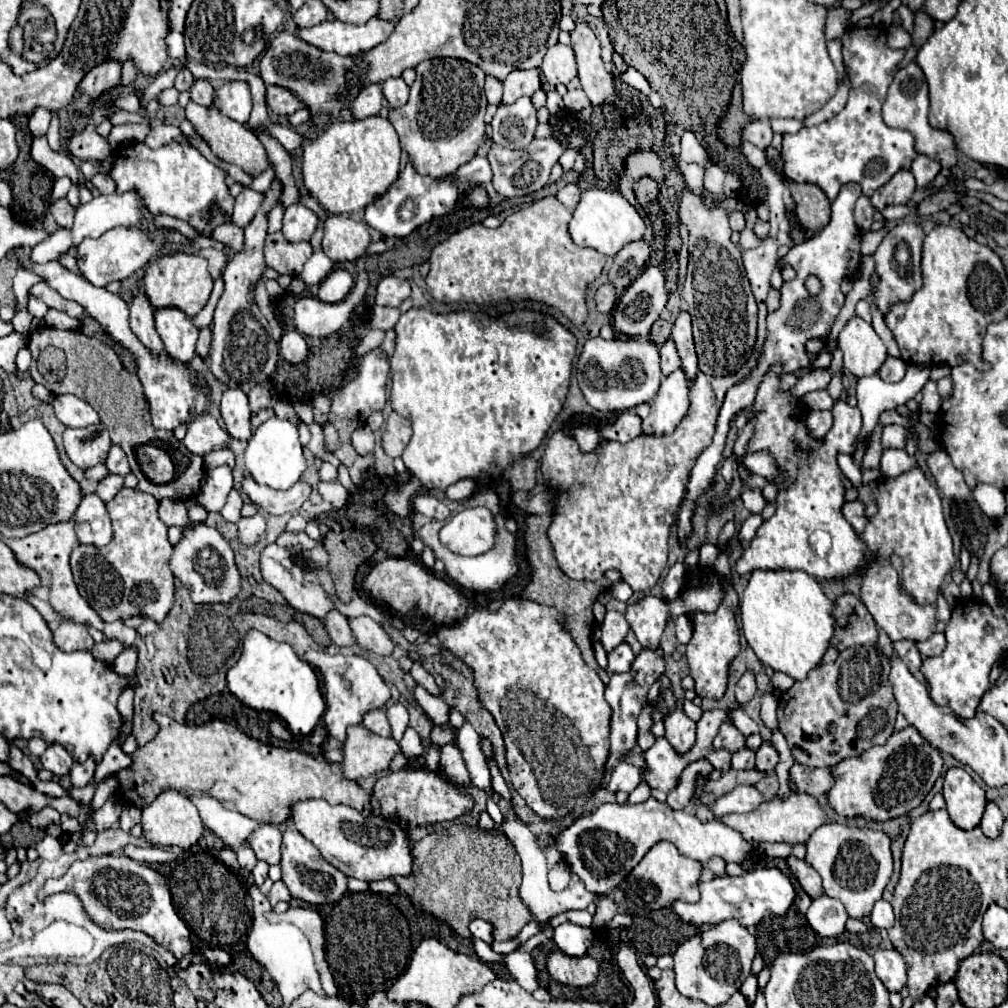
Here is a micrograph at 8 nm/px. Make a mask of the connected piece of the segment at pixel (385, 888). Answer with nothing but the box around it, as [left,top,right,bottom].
[369,879,397,894]

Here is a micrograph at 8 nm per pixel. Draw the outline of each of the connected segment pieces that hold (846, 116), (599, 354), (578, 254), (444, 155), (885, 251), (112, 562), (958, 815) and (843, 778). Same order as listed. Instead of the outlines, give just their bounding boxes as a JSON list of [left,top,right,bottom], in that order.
[[782,27,918,201],[576,339,660,411],[426,197,606,327],[390,59,484,177],[874,223,924,315],[70,487,174,623],[942,767,986,831],[828,725,942,821]]

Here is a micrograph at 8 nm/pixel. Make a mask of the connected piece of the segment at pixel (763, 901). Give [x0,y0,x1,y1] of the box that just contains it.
[672,869,794,927]

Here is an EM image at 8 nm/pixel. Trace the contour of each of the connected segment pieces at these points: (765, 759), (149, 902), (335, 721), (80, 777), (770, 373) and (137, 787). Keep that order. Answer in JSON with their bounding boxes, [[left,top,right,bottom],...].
[[756,743,778,773],[38,855,194,967],[302,651,390,741],[70,757,96,787],[736,365,874,579],[118,713,372,825]]

